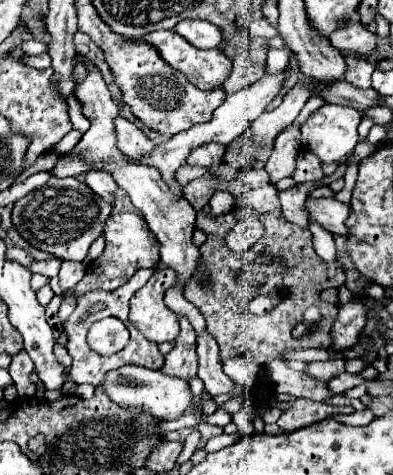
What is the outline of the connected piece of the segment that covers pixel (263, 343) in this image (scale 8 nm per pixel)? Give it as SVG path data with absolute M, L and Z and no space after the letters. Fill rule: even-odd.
M206 172L204 176L188 182L182 188L184 198L192 204L196 210L196 226L206 232L208 240L200 246L202 256L206 256L206 264L202 264L202 276L210 276L214 292L194 292L194 296L188 296L192 304L200 308L200 312L206 316L206 328L216 338L220 346L220 362L224 364L228 358L236 354L252 354L258 368L264 370L264 366L270 364L274 358L282 358L286 350L302 350L302 348L328 348L330 346L330 326L334 324L338 316L338 308L322 302L320 292L328 286L342 286L346 282L344 268L338 260L324 262L312 248L310 230L300 228L298 224L288 222L282 214L276 212L252 212L252 216L258 216L266 224L266 232L254 248L242 252L242 256L234 256L232 252L226 252L224 236L226 228L236 222L238 216L244 216L244 208L236 208L236 212L222 214L222 216L210 216L210 198L214 192L230 192L232 196L244 196L248 192L248 184L240 178L222 182L214 176L214 172ZM272 290L282 290L282 300L278 300L276 308L268 312L268 316L256 316L248 312L248 302L256 294L270 294ZM308 306L318 306L324 314L324 320L320 324L320 330L316 330L312 336L294 342L292 330L296 324L302 322L304 310Z

